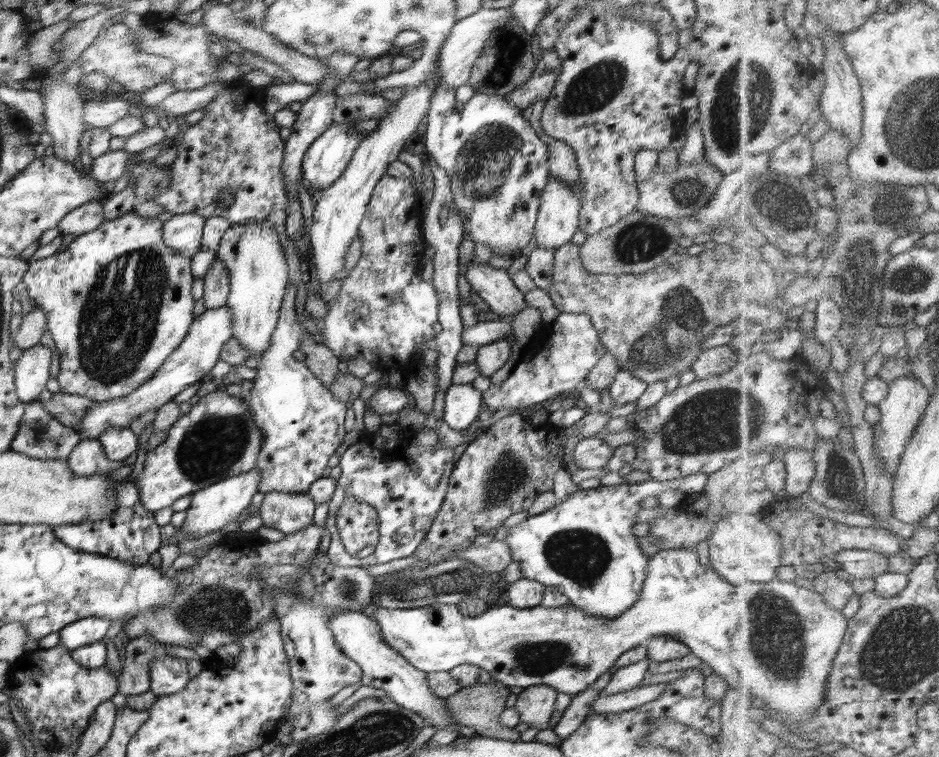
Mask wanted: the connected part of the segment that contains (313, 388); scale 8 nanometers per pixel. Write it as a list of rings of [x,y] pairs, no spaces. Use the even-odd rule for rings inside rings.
[[[296,284],[288,285],[286,295],[280,308],[280,318],[270,338],[270,346],[264,352],[264,356],[258,358],[258,366],[255,368],[254,387],[250,390],[247,400],[241,398],[246,404],[246,410],[250,414],[252,422],[260,427],[264,435],[260,454],[257,456],[256,464],[261,470],[261,481],[259,492],[264,494],[270,491],[284,491],[285,493],[306,493],[313,482],[322,478],[324,468],[328,466],[330,456],[336,452],[336,448],[343,443],[344,423],[348,406],[330,392],[320,379],[304,364],[292,356],[300,349],[302,343],[302,330],[304,328],[297,322],[295,312],[296,295],[298,288]]]

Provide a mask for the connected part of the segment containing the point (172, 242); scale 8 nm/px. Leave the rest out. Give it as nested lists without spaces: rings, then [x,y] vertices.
[[[177,214],[163,222],[163,239],[166,246],[192,258],[201,249],[205,218],[199,214]]]

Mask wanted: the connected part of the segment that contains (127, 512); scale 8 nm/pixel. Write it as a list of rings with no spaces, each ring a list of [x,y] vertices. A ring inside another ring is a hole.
[[[127,481],[117,484],[115,497],[119,508],[111,515],[111,518],[97,522],[87,520],[80,524],[52,526],[53,531],[64,545],[80,553],[98,554],[100,557],[110,556],[120,562],[129,562],[130,564],[144,564],[162,544],[161,526],[156,524],[154,513],[141,503],[139,490],[133,482]]]

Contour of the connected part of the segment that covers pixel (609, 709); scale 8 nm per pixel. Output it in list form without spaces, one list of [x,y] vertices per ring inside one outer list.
[[[668,683],[642,685],[641,687],[616,694],[600,692],[599,697],[592,703],[592,713],[618,714],[627,710],[636,709],[639,706],[656,700],[668,688],[668,685]]]

